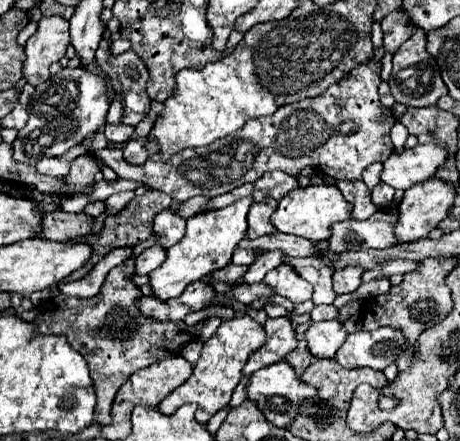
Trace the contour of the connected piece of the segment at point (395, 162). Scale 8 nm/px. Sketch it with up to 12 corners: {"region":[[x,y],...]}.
{"region":[[416,145],[382,163],[380,181],[408,189],[442,165],[438,145]]}

